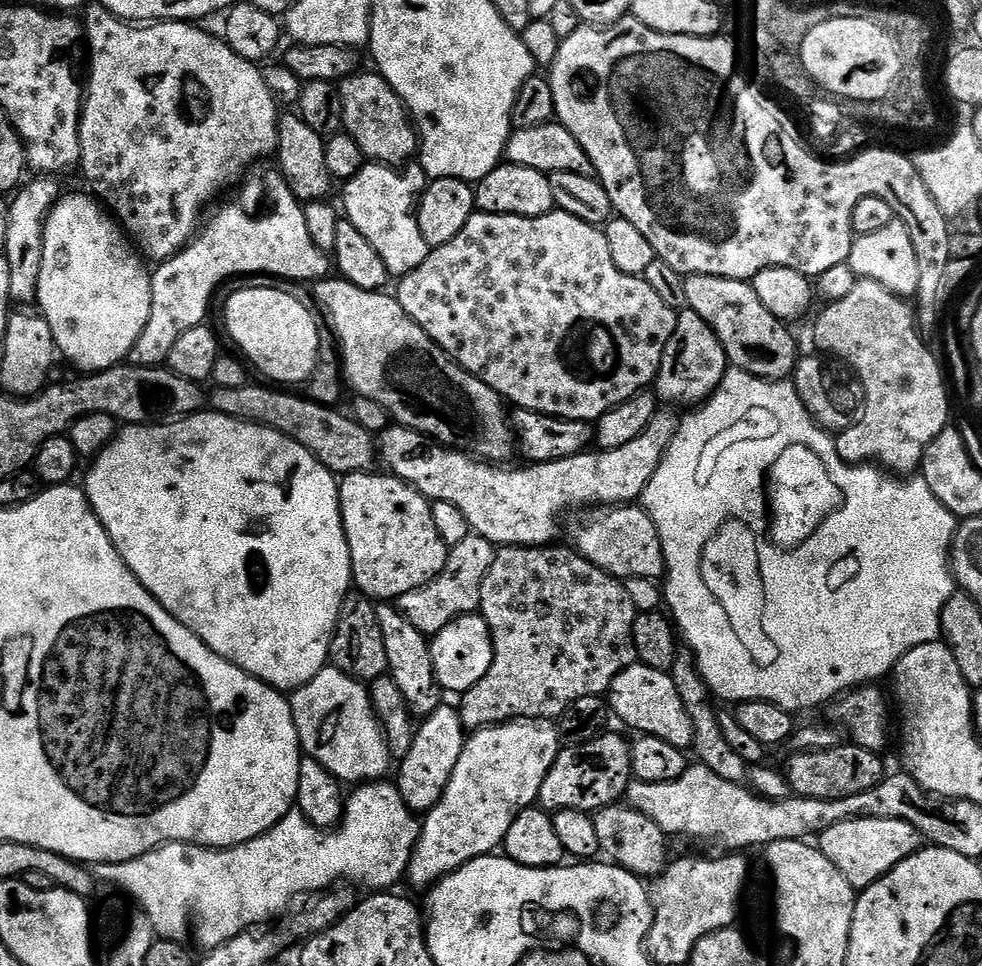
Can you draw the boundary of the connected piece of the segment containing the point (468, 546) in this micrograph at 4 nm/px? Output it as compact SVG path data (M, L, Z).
M470 534L465 540L458 542L458 546L450 548L444 569L425 588L400 596L398 607L410 622L410 626L414 626L414 630L418 630L423 636L431 638L446 630L446 626L450 626L450 622L458 617L479 613L482 582L497 551L497 545L475 534Z

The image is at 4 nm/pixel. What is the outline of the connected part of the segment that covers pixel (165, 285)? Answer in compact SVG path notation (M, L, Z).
M264 166L253 167L243 177L244 189L229 204L222 205L212 217L207 217L188 247L177 256L163 261L157 267L160 269L151 273L150 322L146 322L146 330L142 330L128 355L128 360L135 367L158 368L167 365L174 342L178 342L186 330L209 319L208 307L212 304L216 287L231 276L252 276L255 272L265 272L268 276L281 276L284 280L315 282L329 275L329 253L314 246L314 238L310 238L310 230L306 230L304 204L292 193L275 167L260 167Z

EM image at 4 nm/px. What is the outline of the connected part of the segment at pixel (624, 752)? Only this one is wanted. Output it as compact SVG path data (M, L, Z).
M605 734L594 742L586 742L586 746L565 747L561 750L556 756L554 766L550 766L550 770L542 782L538 804L549 814L561 812L563 808L595 814L600 809L609 808L612 804L617 803L627 793L632 779L632 750L629 741L627 739L624 741L620 736Z

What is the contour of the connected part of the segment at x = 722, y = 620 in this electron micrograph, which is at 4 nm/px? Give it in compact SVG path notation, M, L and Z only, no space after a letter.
M730 370L724 375L724 381L721 382L714 395L709 396L693 412L696 412L693 416L687 417L685 415L681 419L680 427L677 428L670 446L664 452L664 457L654 474L654 478L650 478L650 482L646 486L642 497L642 507L654 522L654 526L658 530L658 538L662 542L664 571L666 573L662 583L664 583L664 600L668 603L669 608L667 608L667 611L670 613L670 619L679 639L683 643L684 640L688 643L689 649L687 648L687 651L695 661L696 669L700 672L700 676L706 682L708 691L713 697L721 696L724 700L732 700L733 705L745 704L746 702L770 702L774 706L782 706L782 710L793 714L808 712L811 708L822 707L823 704L825 706L831 705L837 698L857 688L863 688L873 682L880 682L876 680L882 679L884 675L887 677L893 671L896 663L908 651L914 650L916 646L922 646L923 643L934 643L941 639L940 619L942 618L942 610L954 591L954 577L950 557L952 555L952 540L956 536L958 527L958 517L950 510L946 510L946 506L942 506L942 502L938 502L938 498L934 498L930 486L926 486L923 475L916 474L911 478L901 478L897 484L884 484L885 473L879 467L873 466L871 463L847 464L841 456L836 454L835 439L824 429L818 427L811 414L804 409L802 398L798 398L798 390L791 379L763 380L749 372Z

